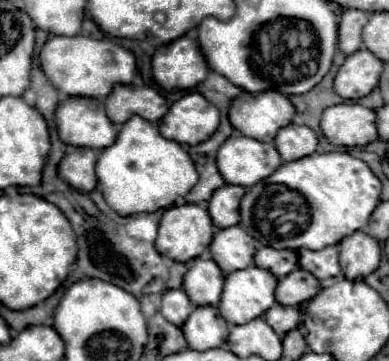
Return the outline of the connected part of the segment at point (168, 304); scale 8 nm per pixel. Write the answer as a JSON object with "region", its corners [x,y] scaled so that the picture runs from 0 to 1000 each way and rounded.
{"region":[[[470,798],[455,803],[429,803],[419,814],[419,848],[414,848],[414,870],[424,886],[434,886],[450,903],[476,898],[476,886],[486,881],[486,864],[496,864],[496,842],[486,837],[486,825],[476,820]]]}

